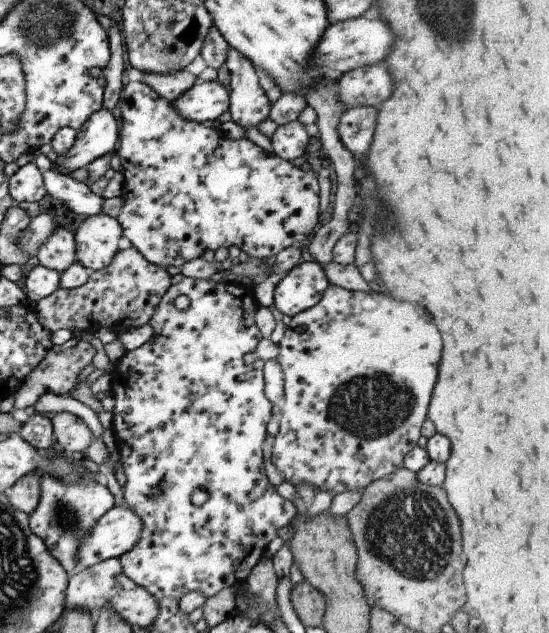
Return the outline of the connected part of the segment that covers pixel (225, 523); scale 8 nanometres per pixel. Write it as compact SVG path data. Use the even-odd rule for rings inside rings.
M184 277L177 284L170 284L164 290L162 298L149 318L147 323L152 329L152 336L150 337L152 339L149 338L144 344L130 352L125 351L123 356L114 362L109 372L111 378L109 395L115 401L110 429L120 455L120 468L125 473L126 484L123 486L124 505L129 507L131 511L134 511L143 524L140 538L137 540L135 547L128 552L122 553L118 560L121 564L123 575L140 588L143 588L155 601L166 597L179 600L186 593L192 591L199 592L206 599L225 588L236 587L238 584L245 582L247 575L251 572L251 568L264 556L268 542L276 536L275 532L281 527L289 526L293 518L297 516L292 502L281 498L265 476L261 443L267 435L266 427L273 421L275 411L274 405L269 403L264 396L262 378L264 362L257 359L248 366L243 364L243 356L254 352L259 340L262 339L254 322L254 314L258 308L252 285L243 285L235 282L235 280L228 283L215 283L209 280L196 280ZM181 295L190 300L189 307L184 311L177 310L173 306L175 298ZM154 489L158 489L158 495L153 494ZM193 490L204 491L207 495L207 500L201 506L193 506L191 504L190 496L193 494Z

